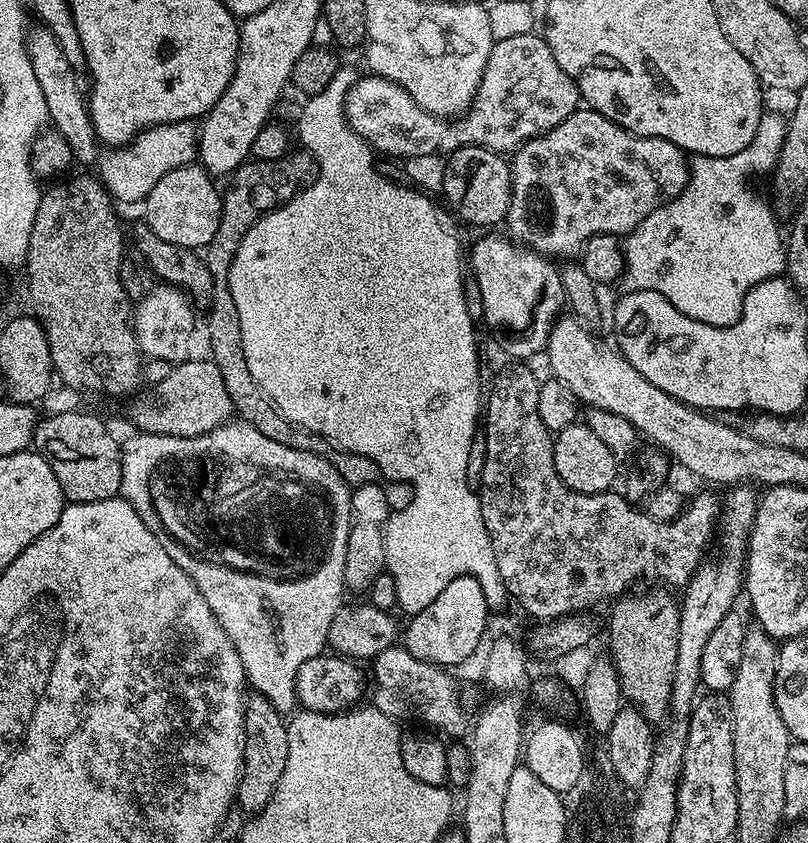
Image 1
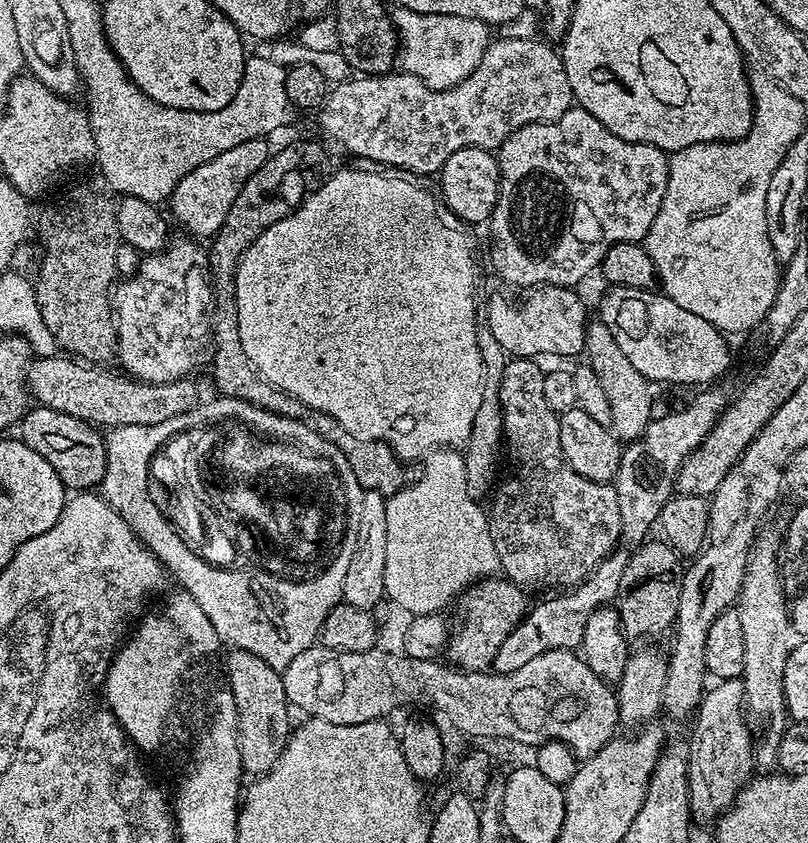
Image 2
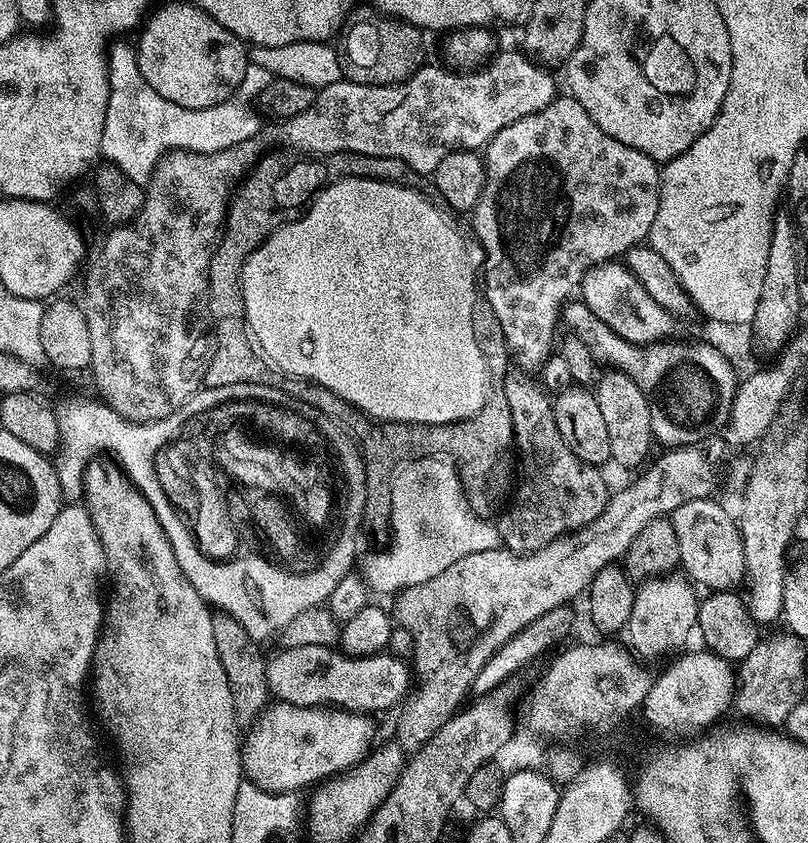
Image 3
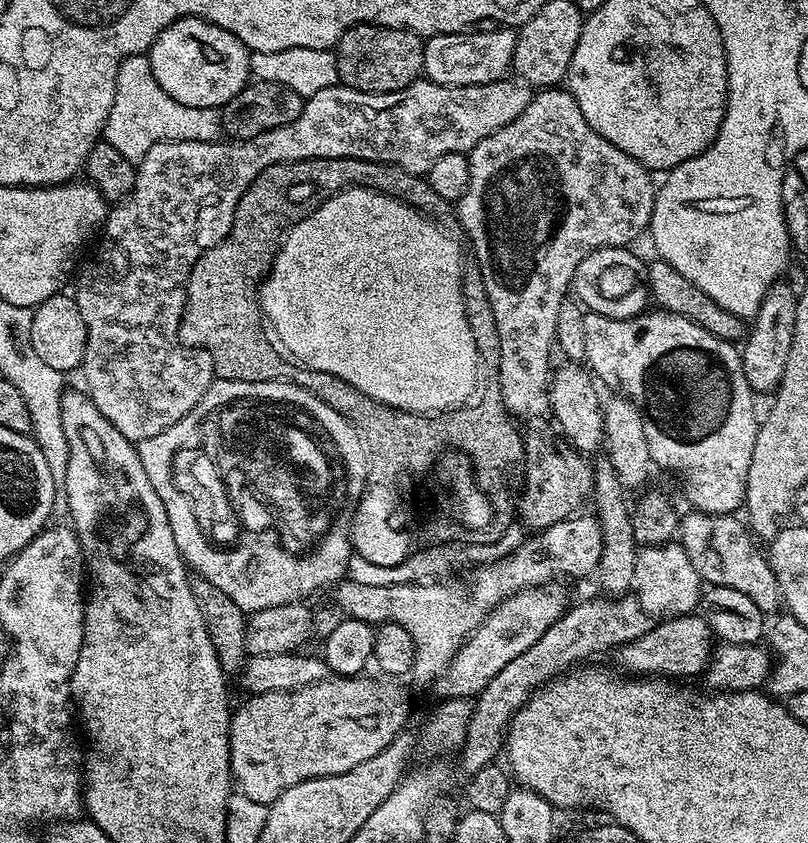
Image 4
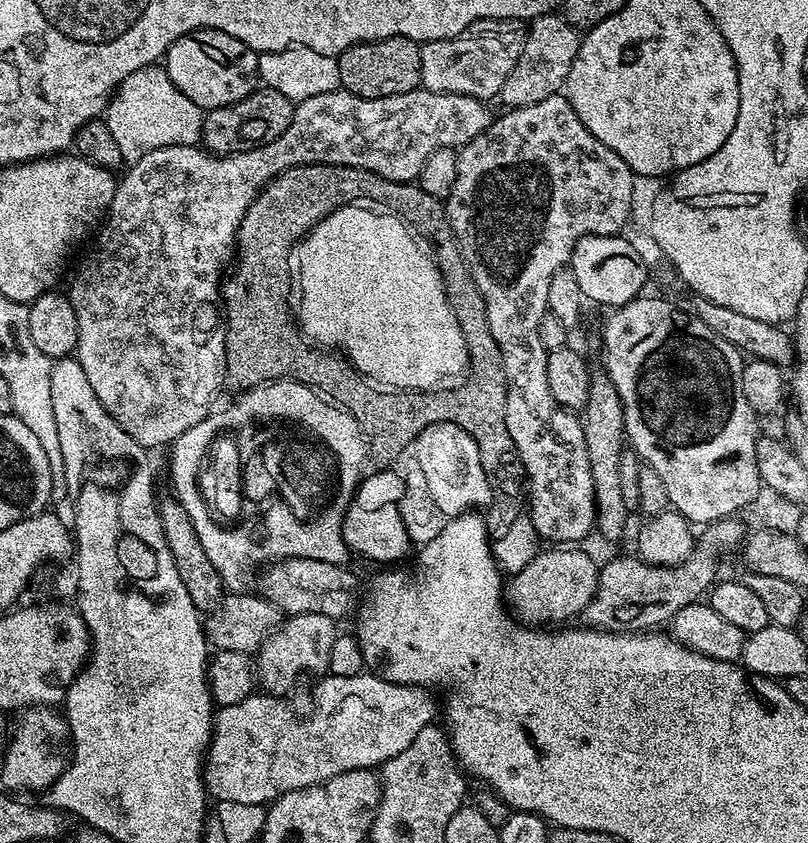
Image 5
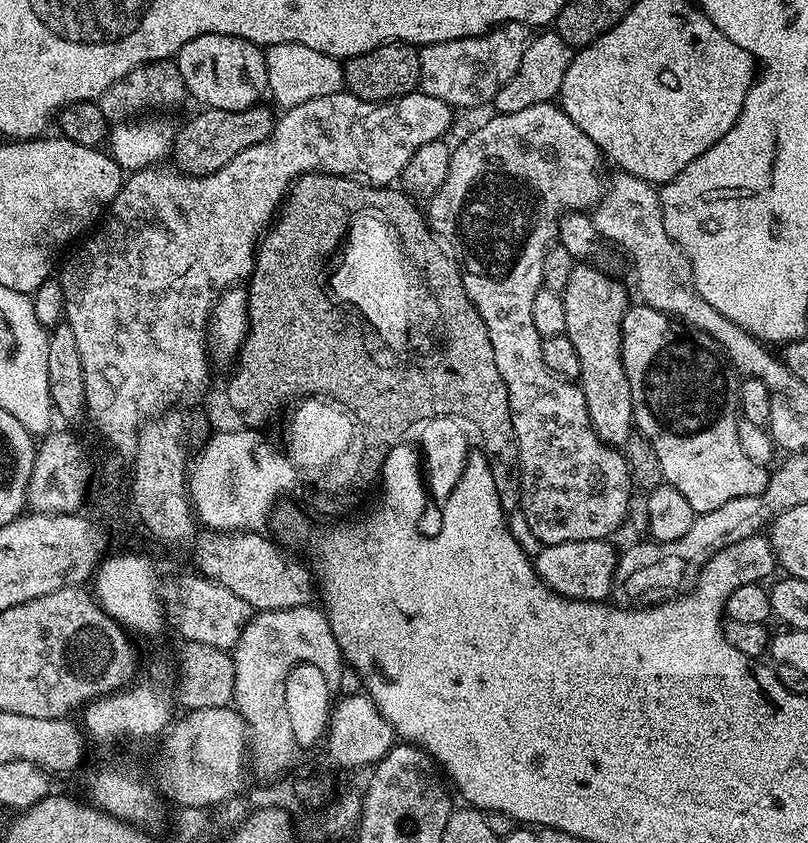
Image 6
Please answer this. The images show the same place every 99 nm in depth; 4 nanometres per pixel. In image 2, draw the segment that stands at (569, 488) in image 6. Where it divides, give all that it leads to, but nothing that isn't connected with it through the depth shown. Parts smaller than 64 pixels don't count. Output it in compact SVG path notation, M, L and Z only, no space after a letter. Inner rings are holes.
M579 106L568 108L566 114L562 114L562 118L557 120L546 120L542 124L527 124L514 130L514 134L510 134L510 138L506 138L506 142L502 142L498 149L500 189L498 190L498 202L494 206L490 221L493 270L506 283L513 284L516 288L524 288L523 290L531 290L549 284L557 284L559 288L576 286L579 280L586 279L592 271L596 272L601 267L604 255L615 243L640 242L647 236L650 226L662 206L662 198L666 194L668 158L669 153L662 151L658 146L626 142L622 138L610 134L610 130L606 130L606 126L602 126L602 122L598 122L598 118L594 118L594 114L590 114L585 108Z

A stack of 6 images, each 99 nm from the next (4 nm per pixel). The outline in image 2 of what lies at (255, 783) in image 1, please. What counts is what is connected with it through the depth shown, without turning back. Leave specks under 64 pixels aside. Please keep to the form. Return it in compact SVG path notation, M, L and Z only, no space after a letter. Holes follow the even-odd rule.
M232 648L224 660L228 671L226 687L234 694L234 706L238 714L238 754L245 773L252 778L268 775L280 761L285 746L288 745L290 727L288 712L290 705L286 698L283 675L272 668L250 650Z

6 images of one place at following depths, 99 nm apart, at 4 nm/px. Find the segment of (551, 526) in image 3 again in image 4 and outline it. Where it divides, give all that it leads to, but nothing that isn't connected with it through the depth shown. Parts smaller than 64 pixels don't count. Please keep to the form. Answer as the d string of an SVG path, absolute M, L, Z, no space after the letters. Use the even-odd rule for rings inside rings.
M532 428L523 433L524 483L518 497L518 520L528 530L549 528L554 522L569 520L583 509L580 507L584 503L589 503L592 494L593 465L588 465L584 461L587 459L567 440L552 432Z

